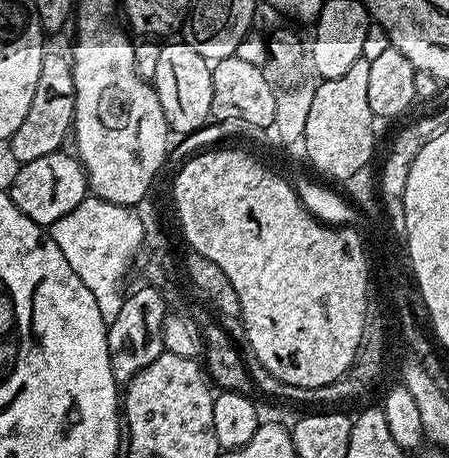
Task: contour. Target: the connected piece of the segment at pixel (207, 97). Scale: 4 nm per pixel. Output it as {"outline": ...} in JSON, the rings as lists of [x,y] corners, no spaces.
{"outline":[[[173,40],[161,45],[159,63],[155,66],[151,84],[159,95],[159,103],[170,130],[174,134],[193,133],[196,129],[203,128],[205,121],[210,120],[213,67],[210,61],[203,59],[203,55],[199,55],[199,51],[195,51],[195,47],[191,47],[185,40]]]}

